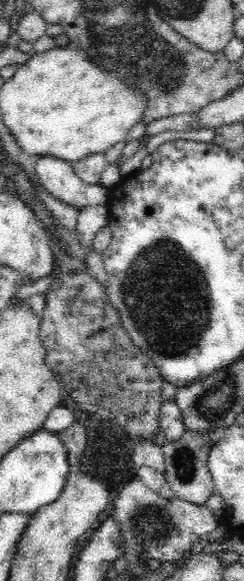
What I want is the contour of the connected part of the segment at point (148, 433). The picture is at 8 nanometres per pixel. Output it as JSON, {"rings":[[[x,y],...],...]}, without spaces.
{"rings":[[[71,253],[57,257],[52,263],[54,280],[45,294],[46,309],[41,316],[40,341],[46,348],[46,365],[52,369],[60,381],[60,385],[72,395],[72,399],[78,403],[80,409],[94,413],[96,419],[104,421],[116,421],[118,425],[126,425],[125,431],[130,433],[132,440],[138,443],[144,438],[154,442],[158,433],[160,406],[163,399],[161,396],[162,376],[151,357],[140,351],[131,340],[131,337],[123,328],[117,309],[107,298],[105,289],[98,284],[88,273],[86,266],[80,260],[71,256]]]}

